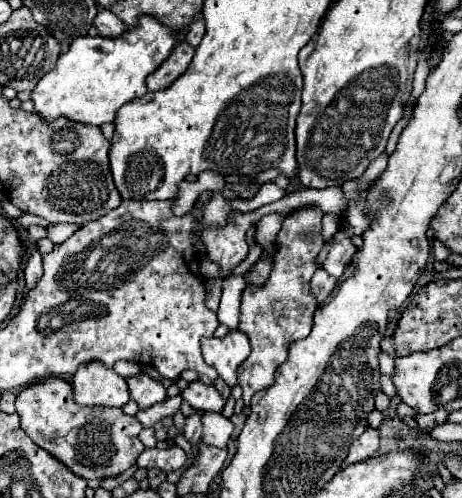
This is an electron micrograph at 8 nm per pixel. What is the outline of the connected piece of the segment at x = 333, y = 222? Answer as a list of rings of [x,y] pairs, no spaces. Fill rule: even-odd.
[[[324,214],[322,217],[322,235],[324,242],[332,239],[339,228],[339,217],[334,214]]]

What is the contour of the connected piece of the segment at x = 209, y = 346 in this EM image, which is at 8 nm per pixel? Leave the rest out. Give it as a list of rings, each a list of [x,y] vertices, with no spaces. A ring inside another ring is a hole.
[[[232,330],[224,338],[202,338],[200,346],[206,364],[212,366],[228,386],[236,386],[236,370],[250,354],[248,336],[240,330]]]

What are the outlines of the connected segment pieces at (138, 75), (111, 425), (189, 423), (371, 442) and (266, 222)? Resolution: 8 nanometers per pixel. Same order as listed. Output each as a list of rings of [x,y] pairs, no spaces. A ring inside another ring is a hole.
[[[140,16],[136,26],[126,28],[116,38],[88,34],[78,36],[58,58],[56,68],[34,88],[34,110],[48,122],[56,120],[58,116],[92,126],[114,122],[120,106],[146,94],[148,74],[152,74],[184,40],[186,28],[176,32],[158,22],[154,16]]]
[[[56,376],[24,388],[16,398],[16,412],[20,414],[22,430],[34,444],[86,480],[122,474],[136,464],[138,454],[144,450],[138,440],[142,424],[134,416],[124,414],[120,408],[82,408],[74,404],[70,384]]]
[[[194,412],[192,416],[186,416],[184,438],[192,444],[194,454],[196,454],[196,444],[198,444],[200,438],[202,438],[202,420],[200,420],[200,414],[198,414],[198,412]]]
[[[366,428],[364,434],[350,446],[348,456],[346,456],[344,462],[342,462],[342,468],[350,466],[350,464],[356,464],[356,462],[362,462],[362,460],[366,460],[366,458],[372,458],[372,456],[378,452],[378,446],[380,446],[378,430]]]
[[[266,214],[258,224],[256,224],[256,242],[266,250],[272,252],[274,242],[276,242],[276,234],[280,232],[282,220],[286,218],[286,214]]]

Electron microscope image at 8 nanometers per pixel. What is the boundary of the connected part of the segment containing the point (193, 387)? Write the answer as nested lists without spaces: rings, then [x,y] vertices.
[[[194,382],[186,390],[182,390],[182,398],[196,410],[202,412],[222,412],[226,400],[216,392],[214,386],[204,382]]]

